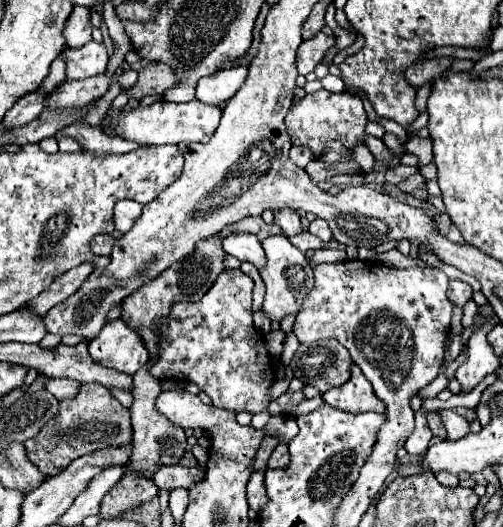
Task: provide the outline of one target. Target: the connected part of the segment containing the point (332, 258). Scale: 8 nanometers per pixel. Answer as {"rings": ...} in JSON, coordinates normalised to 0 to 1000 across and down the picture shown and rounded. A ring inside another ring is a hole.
{"rings":[[[628,474],[624,486],[616,490],[620,509],[628,509],[636,501],[668,501],[668,497],[688,497],[684,474]]]}

